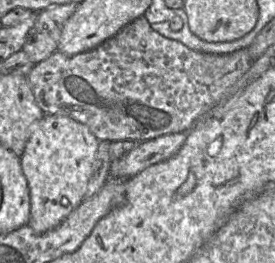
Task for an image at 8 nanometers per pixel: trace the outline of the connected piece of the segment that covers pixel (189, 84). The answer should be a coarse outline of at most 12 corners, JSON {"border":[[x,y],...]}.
{"border":[[143,16],[27,79],[99,141],[188,132],[250,69]]}

